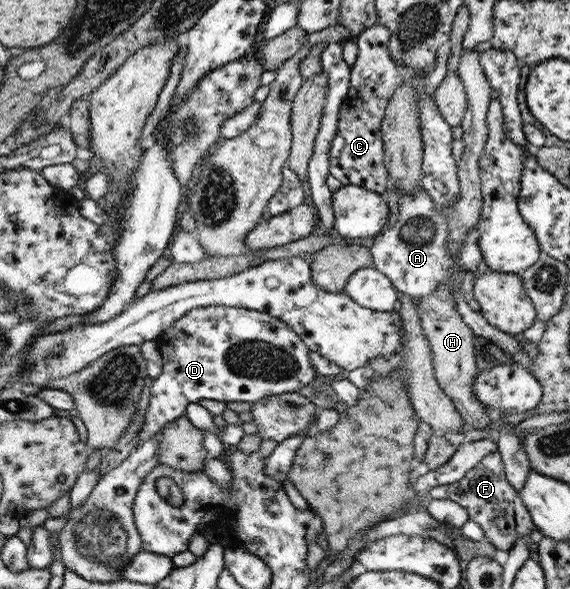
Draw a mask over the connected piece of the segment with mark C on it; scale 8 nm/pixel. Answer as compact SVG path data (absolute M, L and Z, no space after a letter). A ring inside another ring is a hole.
M375 25L366 28L355 40L358 47L356 63L350 72L350 90L344 98L338 114L338 131L330 146L329 174L343 186L354 184L372 192L383 193L388 186L388 169L384 164L384 145L381 136L382 117L394 89L403 81L409 81L419 72L415 68L399 66L389 52L389 29Z

